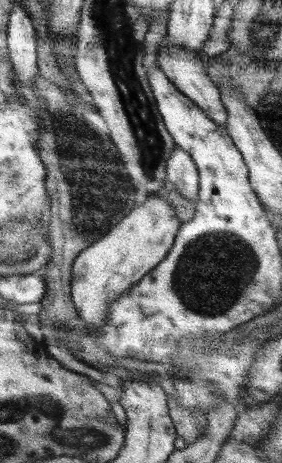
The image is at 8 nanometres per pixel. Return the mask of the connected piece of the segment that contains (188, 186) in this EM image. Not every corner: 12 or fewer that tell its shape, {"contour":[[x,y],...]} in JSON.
{"contour":[[175,146],[166,183],[183,199],[198,200],[198,171]]}

